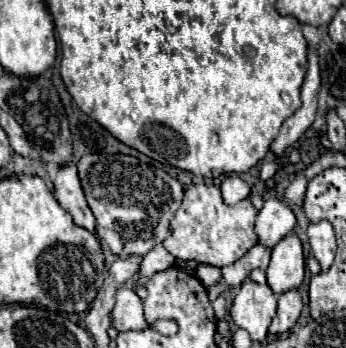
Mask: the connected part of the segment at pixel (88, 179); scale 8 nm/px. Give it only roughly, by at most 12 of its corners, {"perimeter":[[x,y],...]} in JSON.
{"perimeter":[[125,154],[77,168],[95,236],[147,254],[169,234],[183,186]]}

